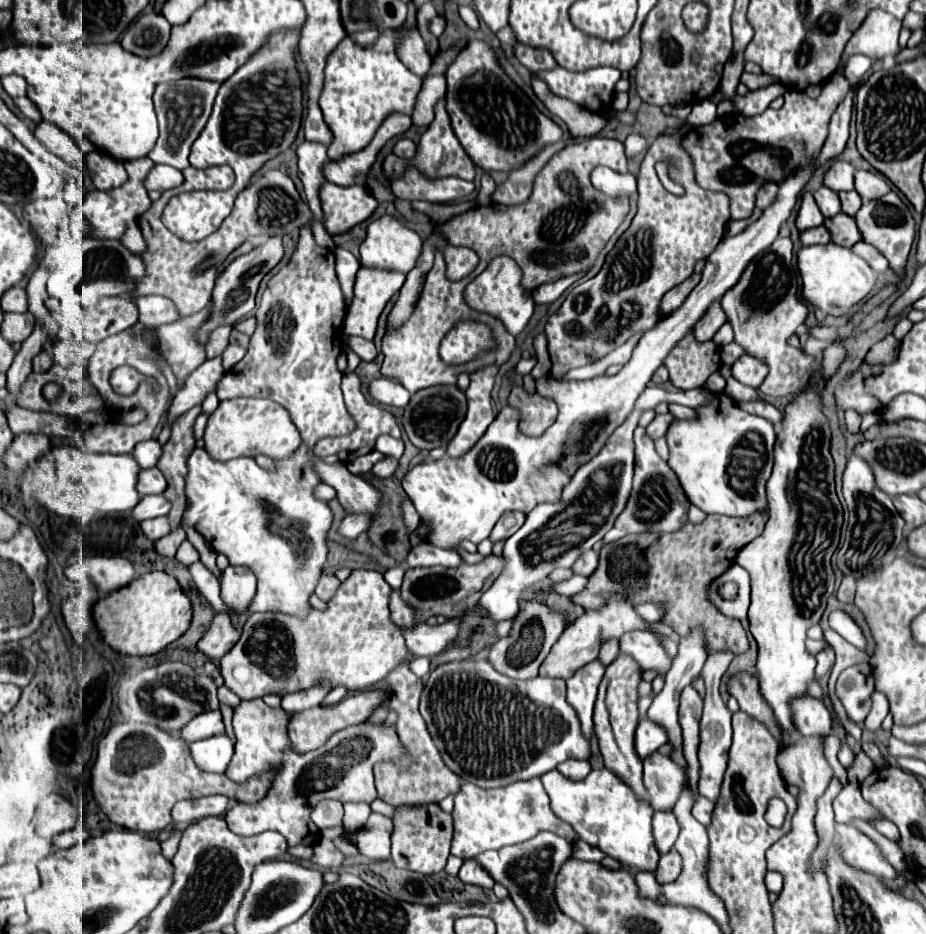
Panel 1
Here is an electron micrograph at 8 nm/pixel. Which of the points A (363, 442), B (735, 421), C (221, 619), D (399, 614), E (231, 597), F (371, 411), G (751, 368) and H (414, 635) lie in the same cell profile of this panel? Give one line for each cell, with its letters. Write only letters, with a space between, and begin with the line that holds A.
A F
B
C
D
E
G
H

